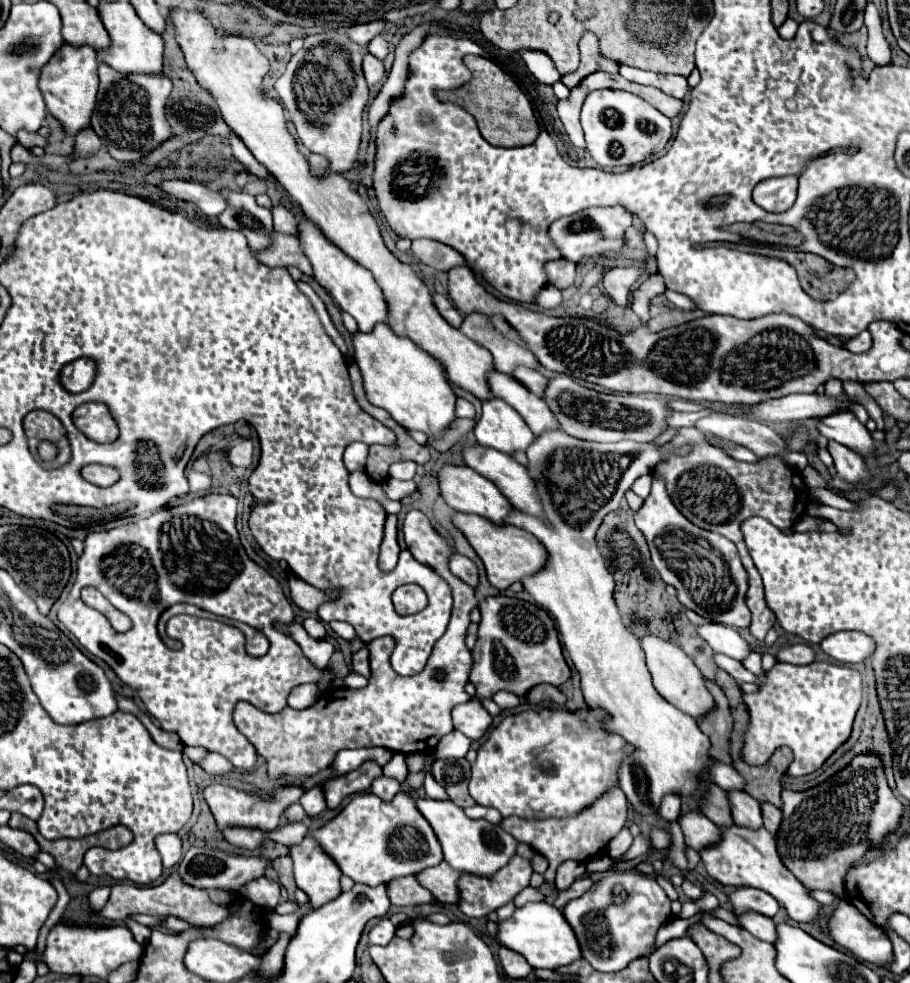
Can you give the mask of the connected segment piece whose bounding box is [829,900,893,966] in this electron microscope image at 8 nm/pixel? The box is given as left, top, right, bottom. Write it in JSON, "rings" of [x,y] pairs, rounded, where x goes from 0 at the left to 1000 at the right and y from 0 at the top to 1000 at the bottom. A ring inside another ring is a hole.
{"rings":[[[933,916],[922,918],[911,936],[911,948],[920,960],[951,979],[964,983],[977,983],[981,979],[981,960],[975,948],[944,930]]]}

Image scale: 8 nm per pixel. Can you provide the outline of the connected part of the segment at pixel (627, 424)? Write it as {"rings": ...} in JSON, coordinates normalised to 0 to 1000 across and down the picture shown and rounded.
{"rings":[[[623,380],[603,387],[599,409],[612,423],[619,439],[623,439],[630,446],[652,450],[680,450],[680,448],[715,450],[731,437],[731,423],[735,421],[735,415],[731,413],[729,407],[722,405],[713,407],[693,401],[660,401],[656,397],[634,391]]]}

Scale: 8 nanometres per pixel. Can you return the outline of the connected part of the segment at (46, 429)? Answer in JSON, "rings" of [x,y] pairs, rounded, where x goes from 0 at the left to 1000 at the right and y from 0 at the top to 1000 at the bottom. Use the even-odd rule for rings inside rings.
{"rings":[[[37,417],[31,420],[25,427],[25,435],[30,445],[32,458],[40,467],[42,463],[42,452],[46,448],[56,448],[65,454],[65,466],[60,466],[54,472],[47,472],[49,476],[67,476],[78,468],[77,454],[74,454],[71,442],[62,436],[70,436],[66,427],[52,418]]]}

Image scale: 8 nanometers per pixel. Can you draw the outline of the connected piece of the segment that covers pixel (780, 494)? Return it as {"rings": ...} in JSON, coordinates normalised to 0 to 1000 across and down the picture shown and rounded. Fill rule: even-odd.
{"rings":[[[762,446],[762,456],[757,462],[733,462],[733,452],[729,452],[724,458],[729,458],[731,466],[724,470],[724,474],[720,474],[720,482],[731,488],[733,501],[746,521],[764,535],[790,541],[810,555],[814,572],[823,584],[821,616],[827,625],[823,641],[832,651],[838,651],[854,629],[843,616],[836,586],[821,562],[812,535],[819,527],[838,525],[854,537],[869,537],[880,527],[880,523],[885,523],[889,513],[889,496],[885,494],[880,482],[876,482],[876,478],[871,478],[856,464],[841,464],[827,472],[812,470],[792,458],[784,458],[779,450],[770,450],[768,446]]]}

